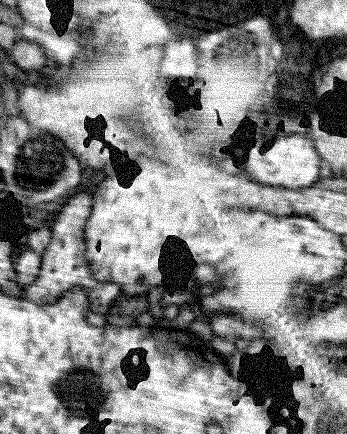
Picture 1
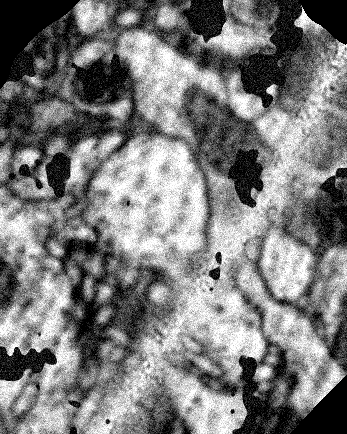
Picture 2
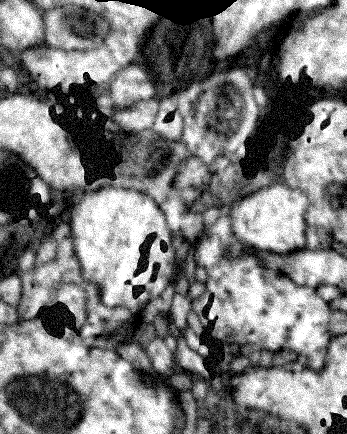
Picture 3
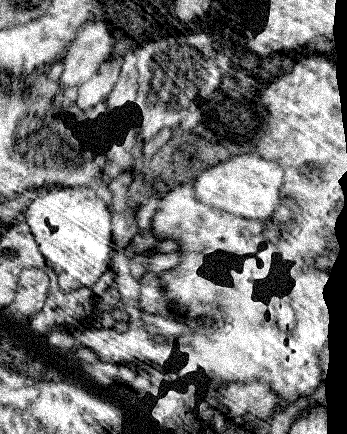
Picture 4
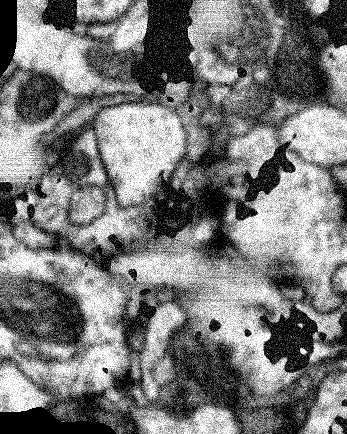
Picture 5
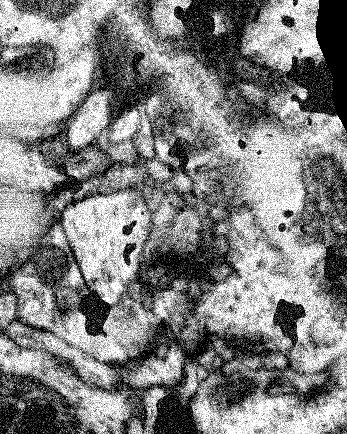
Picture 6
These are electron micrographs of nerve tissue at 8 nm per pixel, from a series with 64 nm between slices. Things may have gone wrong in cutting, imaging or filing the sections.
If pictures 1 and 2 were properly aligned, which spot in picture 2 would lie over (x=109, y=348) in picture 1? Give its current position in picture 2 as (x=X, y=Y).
(x=41, y=277)

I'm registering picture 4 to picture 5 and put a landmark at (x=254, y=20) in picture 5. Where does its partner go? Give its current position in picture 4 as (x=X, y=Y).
(x=189, y=63)

